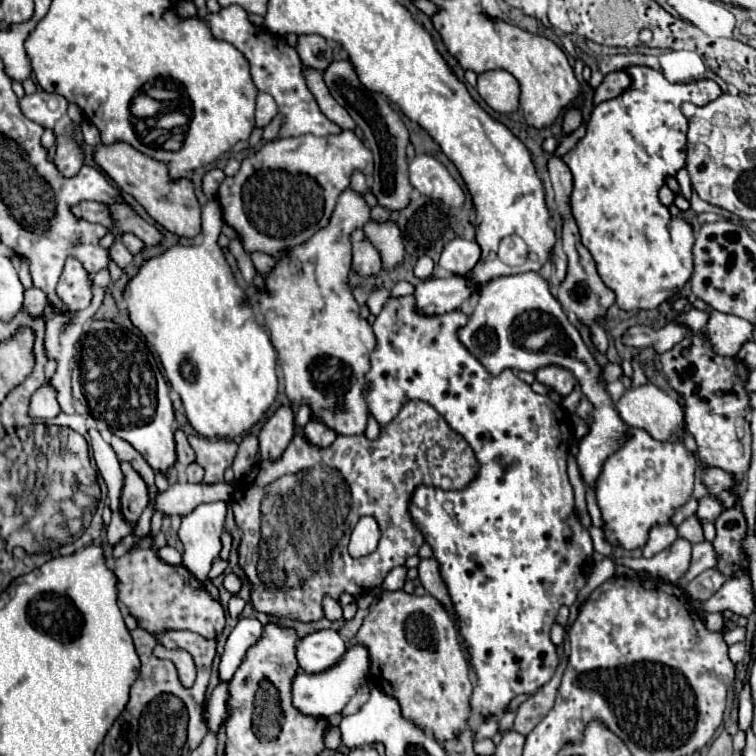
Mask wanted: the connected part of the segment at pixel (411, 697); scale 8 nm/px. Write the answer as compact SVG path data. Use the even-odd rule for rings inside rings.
M403 589L385 591L365 617L357 641L369 651L375 687L393 695L407 719L423 727L437 741L455 739L465 729L473 683L459 635L437 599L431 595L417 597Z

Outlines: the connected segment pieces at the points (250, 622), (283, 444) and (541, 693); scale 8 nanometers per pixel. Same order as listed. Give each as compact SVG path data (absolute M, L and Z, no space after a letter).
M239 619L237 627L231 631L231 635L225 643L225 651L221 655L221 663L219 663L221 681L229 681L233 677L233 673L241 665L247 649L253 643L257 643L261 633L263 633L263 625L257 619Z
M279 407L259 433L263 459L279 459L295 435L295 413L291 407Z
M565 659L561 661L559 669L555 671L553 679L549 683L545 683L535 695L531 695L517 711L515 717L515 731L519 731L521 735L529 735L529 731L533 731L533 727L537 727L537 723L541 723L541 719L545 719L545 715L551 711L555 697L557 697L557 689L561 685L561 677L563 677L563 669L567 667Z

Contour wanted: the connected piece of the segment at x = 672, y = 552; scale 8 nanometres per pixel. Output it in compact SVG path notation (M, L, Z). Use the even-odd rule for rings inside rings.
M677 539L671 547L653 555L651 559L615 559L617 565L625 565L633 571L645 571L657 581L677 583L677 579L687 571L691 561L691 543L685 539Z

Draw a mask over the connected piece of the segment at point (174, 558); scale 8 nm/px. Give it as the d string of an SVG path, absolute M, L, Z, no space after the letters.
M169 545L159 547L159 549L157 549L157 555L159 555L165 563L169 563L169 565L181 565L181 553L179 553L175 547L169 547Z

